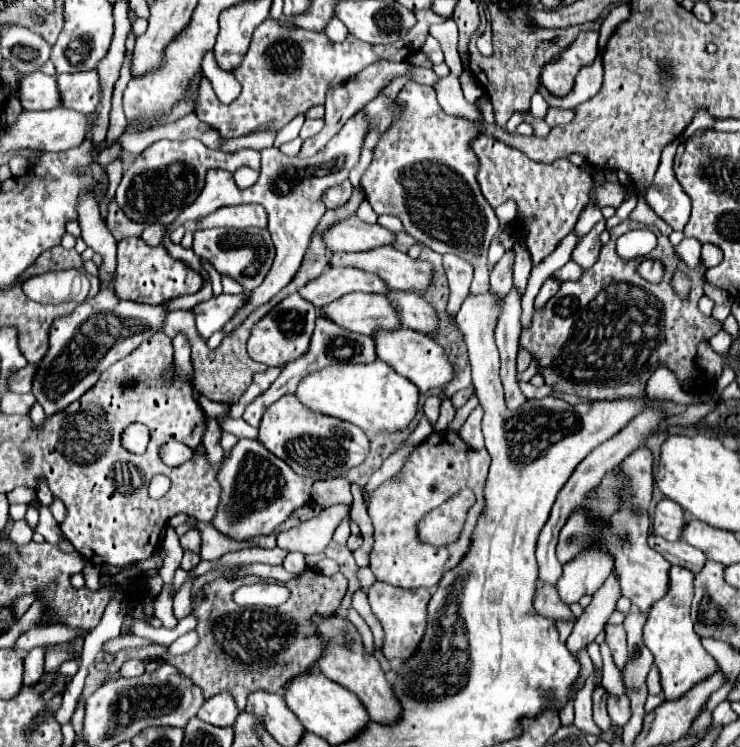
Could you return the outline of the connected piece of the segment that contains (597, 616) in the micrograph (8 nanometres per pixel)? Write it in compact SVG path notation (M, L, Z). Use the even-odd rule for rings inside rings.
M611 572L601 590L597 590L597 594L591 596L591 604L577 618L573 632L565 642L573 654L577 654L581 648L593 642L599 632L603 632L609 616L615 612L615 604L619 598L621 598L621 588L617 582L617 574Z

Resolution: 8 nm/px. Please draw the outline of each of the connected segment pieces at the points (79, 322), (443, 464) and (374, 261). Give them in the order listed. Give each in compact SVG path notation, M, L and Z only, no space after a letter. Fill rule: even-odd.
M95 188L85 194L85 202L81 202L79 206L77 222L81 226L83 242L103 256L103 262L99 266L99 292L95 298L81 302L73 310L73 314L57 318L57 322L53 322L49 330L49 348L37 364L37 374L33 380L33 396L49 416L79 400L99 380L99 374L103 370L131 354L141 342L149 340L153 334L161 332L163 322L169 314L163 304L151 306L117 298L113 288L113 274L117 266L117 242L111 236L105 220L101 218Z
M433 432L429 440L417 446L417 450L409 456L403 470L377 486L369 496L363 494L367 504L367 512L375 526L375 556L371 558L371 570L377 580L389 582L401 588L431 588L437 586L445 572L459 566L461 558L465 558L476 522L485 508L485 474L489 470L489 452L469 448L459 434L455 432ZM461 488L471 488L477 496L477 502L470 508L461 532L461 540L449 546L429 546L417 540L417 520L421 520L429 510L441 506Z
M381 246L369 252L359 252L359 254L347 254L347 252L333 252L329 256L331 266L351 266L351 268L361 268L367 272L373 272L381 276L391 290L401 290L401 292L425 292L431 286L433 278L433 266L427 260L413 260L409 254L399 252L393 246Z

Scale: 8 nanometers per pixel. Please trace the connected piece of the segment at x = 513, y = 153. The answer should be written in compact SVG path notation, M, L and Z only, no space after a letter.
M489 134L477 136L473 140L473 150L479 158L477 180L483 196L493 208L501 206L507 200L517 202L517 220L521 222L521 228L517 232L525 236L533 264L543 262L555 250L555 246L575 228L581 210L589 202L587 192L591 184L595 184L593 178L569 160L557 160L547 166L541 162L533 162L519 150L509 148L507 144L491 138Z

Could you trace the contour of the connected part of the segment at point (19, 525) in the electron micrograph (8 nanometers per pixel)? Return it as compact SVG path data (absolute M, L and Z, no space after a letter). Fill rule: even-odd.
M27 520L13 522L13 528L9 532L9 540L11 542L15 542L15 544L27 544L31 540L31 536L33 536L33 530L29 528Z

